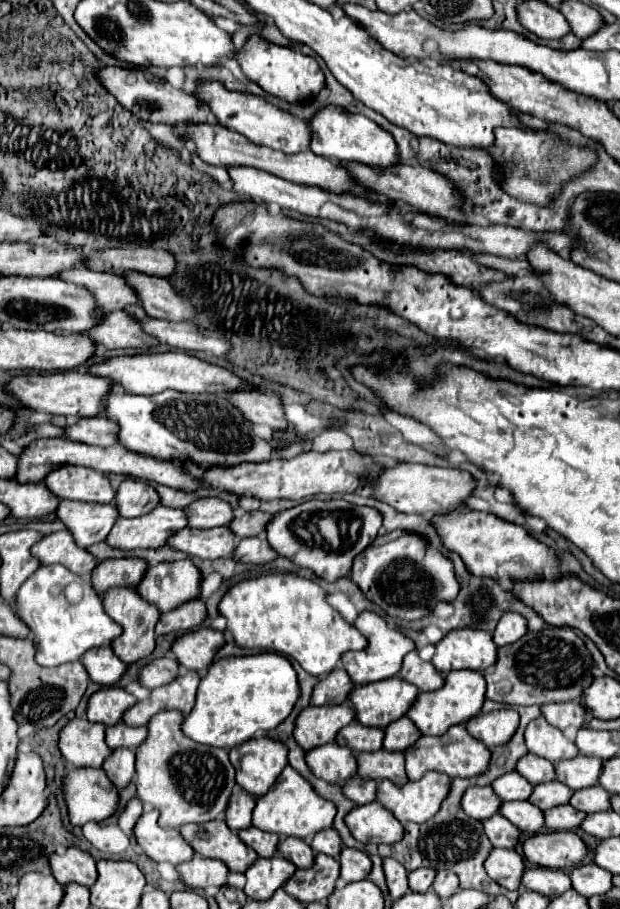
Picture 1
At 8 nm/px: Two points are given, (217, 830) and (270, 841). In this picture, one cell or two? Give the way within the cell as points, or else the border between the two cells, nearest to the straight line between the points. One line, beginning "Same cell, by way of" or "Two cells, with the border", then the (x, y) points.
Two cells, with the border (237, 832), (238, 837), (248, 847), (251, 847), (258, 853), (259, 858)

